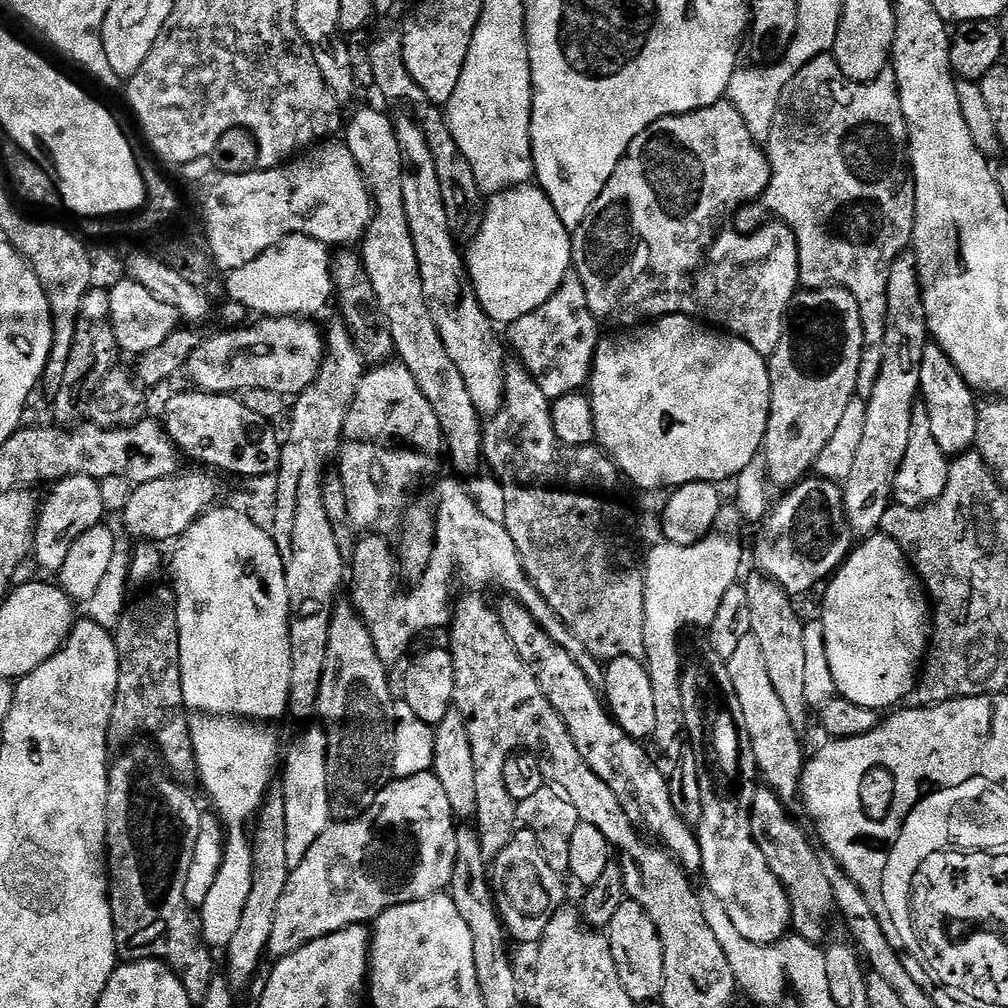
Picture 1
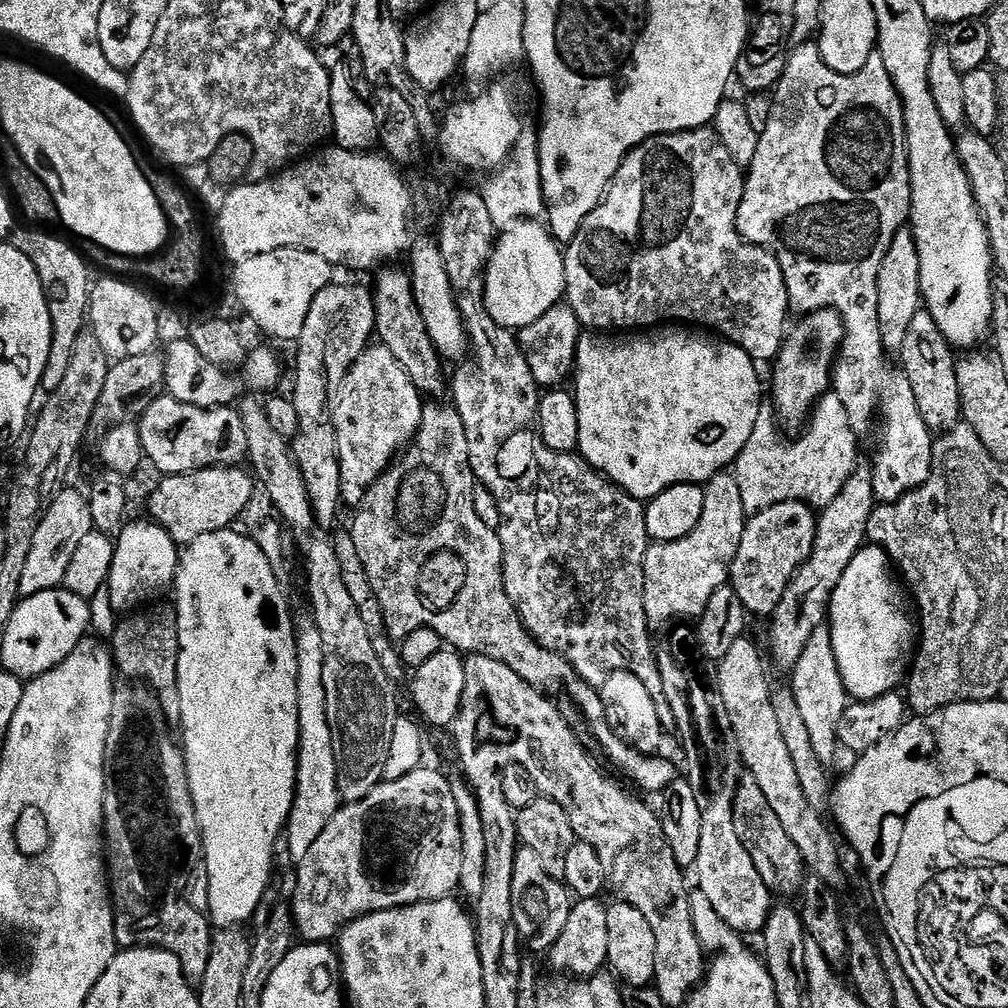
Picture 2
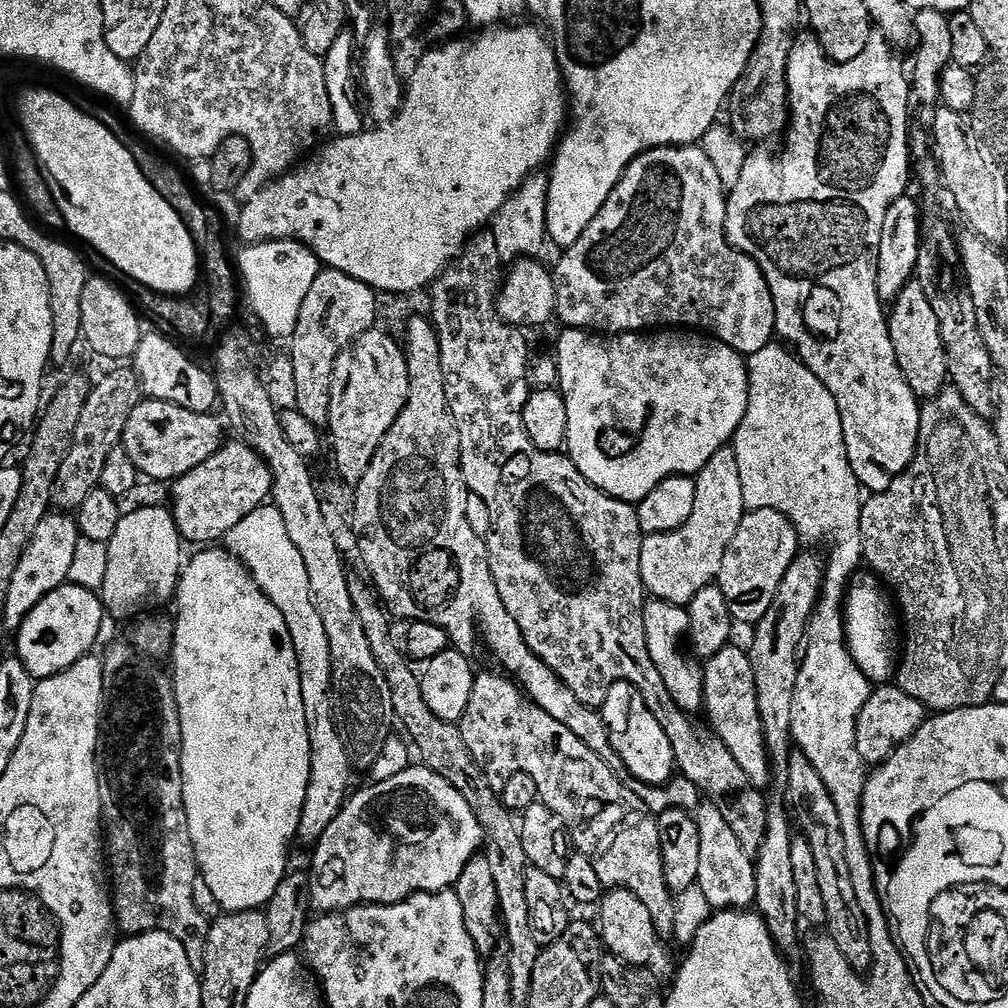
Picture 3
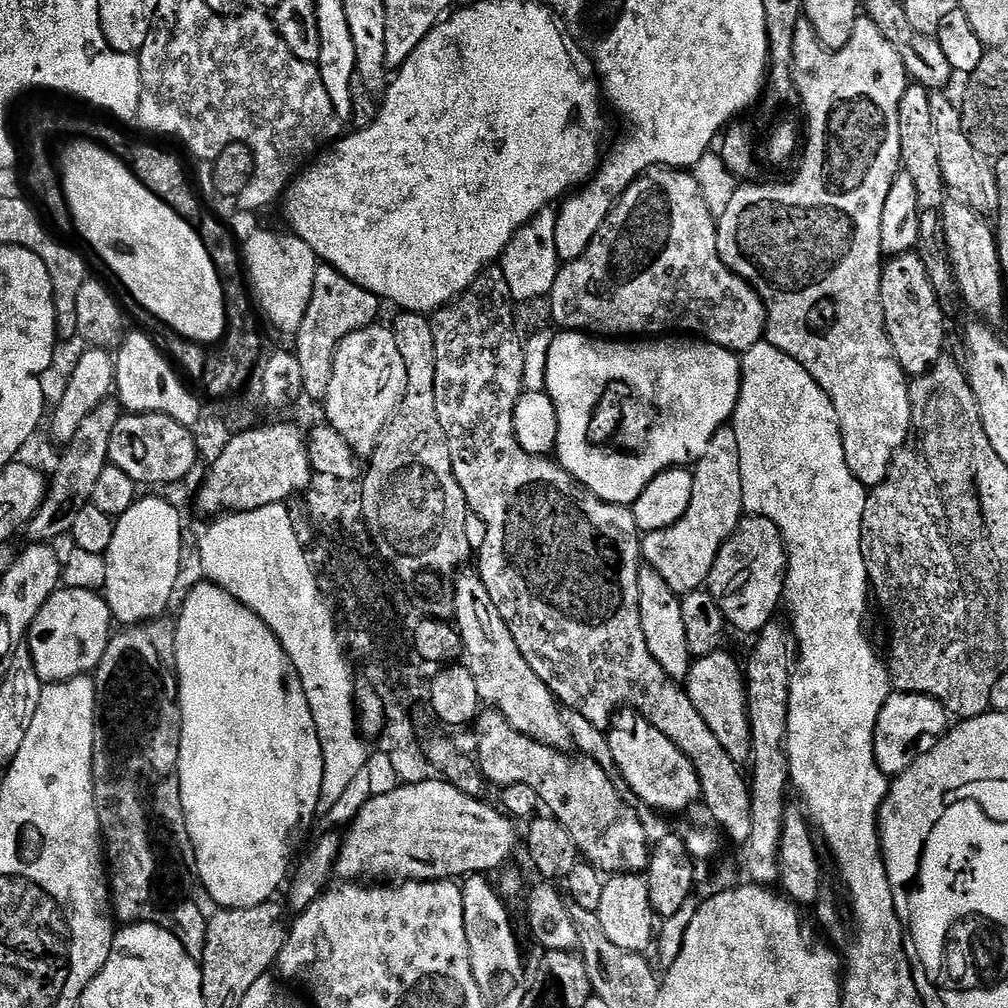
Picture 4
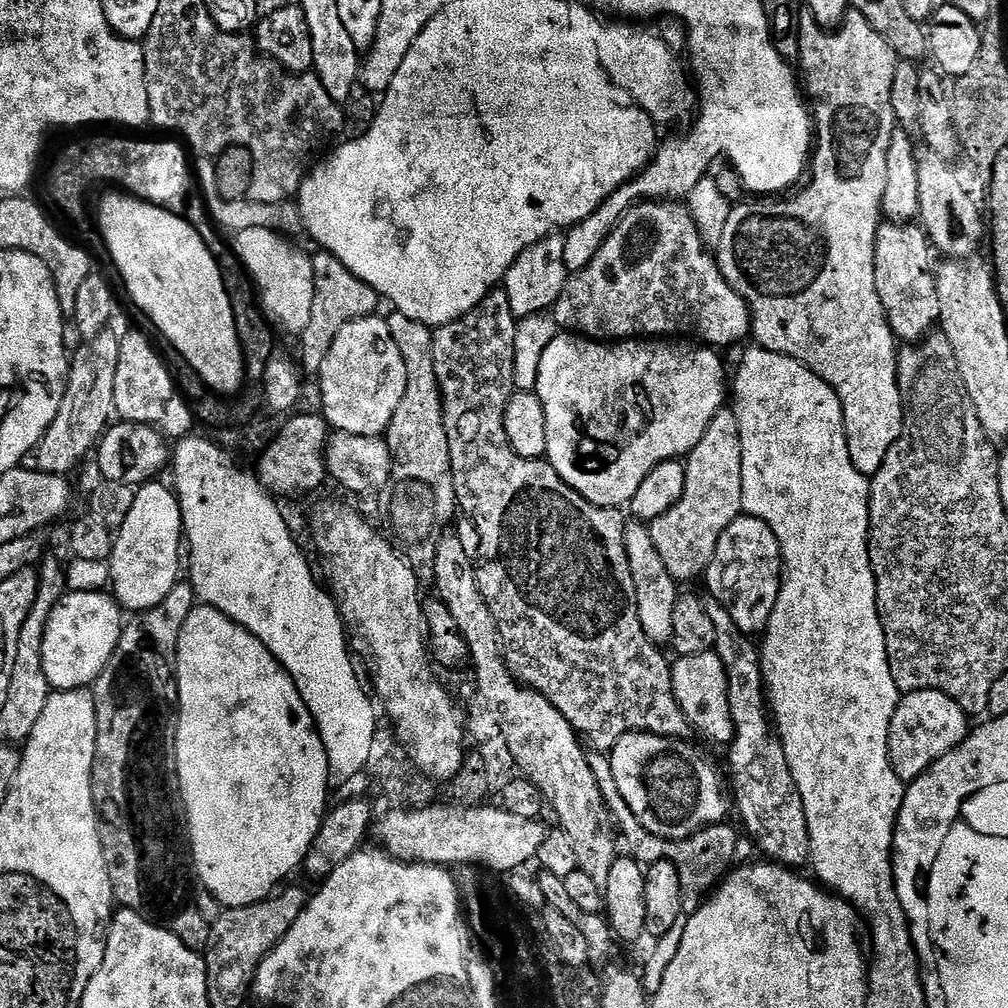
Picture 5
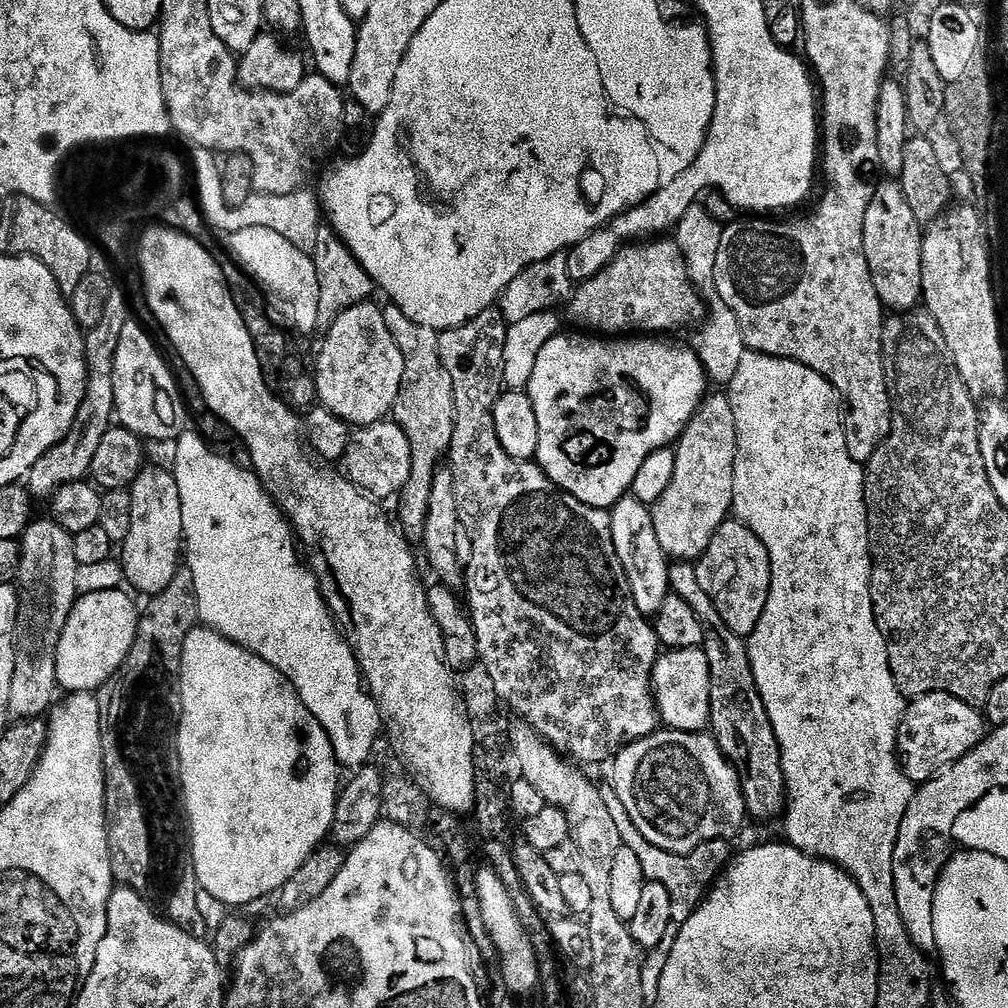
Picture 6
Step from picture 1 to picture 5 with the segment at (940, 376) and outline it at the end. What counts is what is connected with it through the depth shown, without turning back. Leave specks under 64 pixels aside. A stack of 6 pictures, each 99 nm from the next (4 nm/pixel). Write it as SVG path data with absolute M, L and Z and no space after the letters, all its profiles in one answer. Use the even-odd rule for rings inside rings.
M912 222L881 223L876 235L878 298L882 298L882 310L892 327L892 333L896 335L897 341L908 346L925 339L940 322L940 299L936 285L938 272L934 264L932 268L932 256L932 241L923 227Z

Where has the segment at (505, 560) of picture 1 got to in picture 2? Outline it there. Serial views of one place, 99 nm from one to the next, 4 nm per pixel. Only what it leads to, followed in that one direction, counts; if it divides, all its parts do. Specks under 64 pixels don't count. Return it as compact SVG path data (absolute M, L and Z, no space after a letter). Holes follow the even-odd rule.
M428 402L424 405L424 417L420 423L420 429L416 431L416 439L399 453L398 459L389 464L387 470L381 474L368 488L368 493L364 500L355 509L356 517L352 520L350 531L354 538L354 547L357 548L359 556L362 558L362 566L366 566L366 578L370 578L370 586L374 586L374 594L378 598L378 606L382 606L384 615L384 629L388 631L393 641L405 640L414 630L419 628L434 628L442 630L445 645L459 650L464 654L484 654L493 656L500 660L520 678L530 686L541 690L556 688L563 680L573 679L574 673L571 664L563 656L540 647L539 642L532 637L524 623L520 620L520 615L516 612L516 607L510 602L510 598L504 589L504 551L497 529L488 528L485 522L478 516L475 509L474 498L475 488L478 485L475 474L470 466L470 454L468 453L468 443L466 442L466 426L462 426L462 418L456 413L455 407L451 403Z

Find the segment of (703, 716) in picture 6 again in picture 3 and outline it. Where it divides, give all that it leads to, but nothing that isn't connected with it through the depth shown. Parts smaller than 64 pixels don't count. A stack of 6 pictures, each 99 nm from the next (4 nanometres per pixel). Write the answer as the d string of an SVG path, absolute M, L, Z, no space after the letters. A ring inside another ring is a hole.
M729 646L714 654L711 660L703 665L704 674L704 708L712 719L715 735L734 754L734 762L742 770L755 788L767 789L768 779L772 776L772 764L764 737L762 718L758 710L756 693L756 675L752 657L737 646Z

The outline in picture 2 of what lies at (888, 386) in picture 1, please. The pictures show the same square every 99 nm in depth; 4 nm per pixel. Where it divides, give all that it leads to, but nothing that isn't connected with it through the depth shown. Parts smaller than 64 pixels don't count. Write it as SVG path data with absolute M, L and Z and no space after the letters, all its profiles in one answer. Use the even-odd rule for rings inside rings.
M905 226L898 230L898 234L894 234L894 242L890 242L890 250L886 250L886 258L882 258L882 266L878 270L878 322L885 352L900 353L906 330L910 330L910 322L914 322L921 308L918 246L912 237L911 227ZM857 466L846 486L842 486L838 498L823 505L818 516L812 553L788 583L786 594L782 594L776 611L770 617L772 656L778 663L795 666L798 658L802 658L802 650L806 650L806 642L810 642L810 634L814 634L814 630L825 623L832 595L838 582L842 582L842 574L846 574L846 566L850 566L854 554L865 547L870 514L877 503L871 467Z

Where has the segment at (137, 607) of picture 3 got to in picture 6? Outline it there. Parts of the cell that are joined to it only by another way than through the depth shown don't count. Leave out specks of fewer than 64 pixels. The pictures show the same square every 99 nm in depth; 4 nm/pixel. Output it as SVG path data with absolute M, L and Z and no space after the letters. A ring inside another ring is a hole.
M145 467L137 480L130 485L132 493L132 525L130 534L122 545L122 563L124 578L130 585L133 584L140 592L145 592L145 597L157 596L175 578L182 564L182 549L184 542L184 523L182 522L182 498L178 494L178 482L171 471L164 468Z

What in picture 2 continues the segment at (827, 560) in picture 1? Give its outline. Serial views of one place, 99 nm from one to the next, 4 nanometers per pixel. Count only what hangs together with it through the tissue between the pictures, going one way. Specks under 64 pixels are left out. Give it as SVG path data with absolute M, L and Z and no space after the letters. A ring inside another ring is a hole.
M787 500L747 517L738 554L732 560L730 587L753 617L768 618L776 611L788 583L812 553L817 521L817 513L802 500Z

